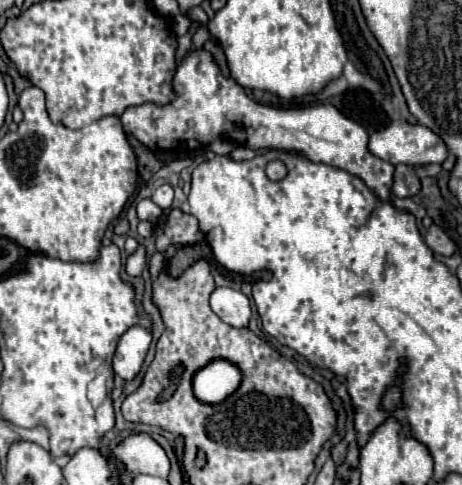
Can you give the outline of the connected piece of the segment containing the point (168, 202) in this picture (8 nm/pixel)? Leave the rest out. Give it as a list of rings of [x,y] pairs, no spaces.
[[[162,184],[156,188],[156,192],[152,194],[152,200],[160,206],[160,208],[170,208],[172,206],[172,196],[174,196],[174,190],[170,184]]]

